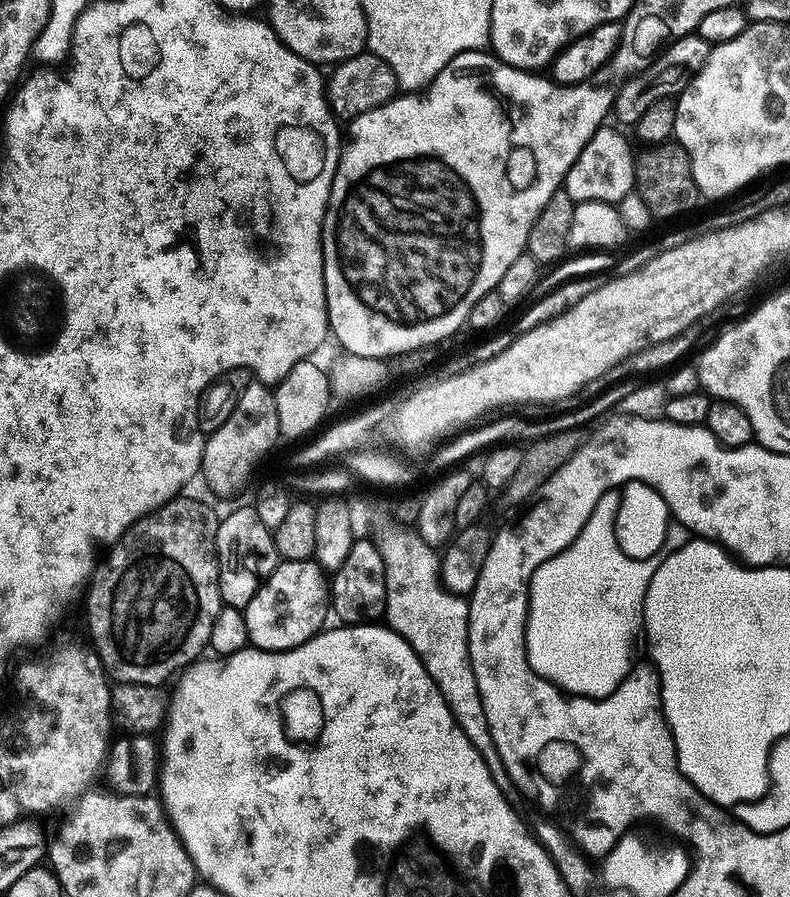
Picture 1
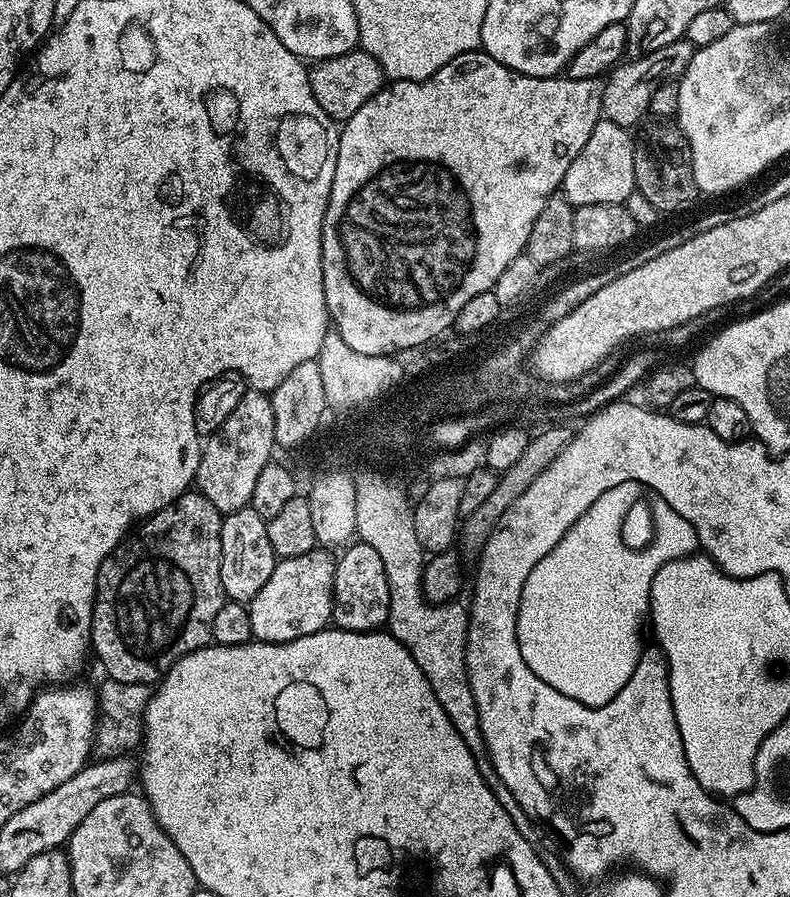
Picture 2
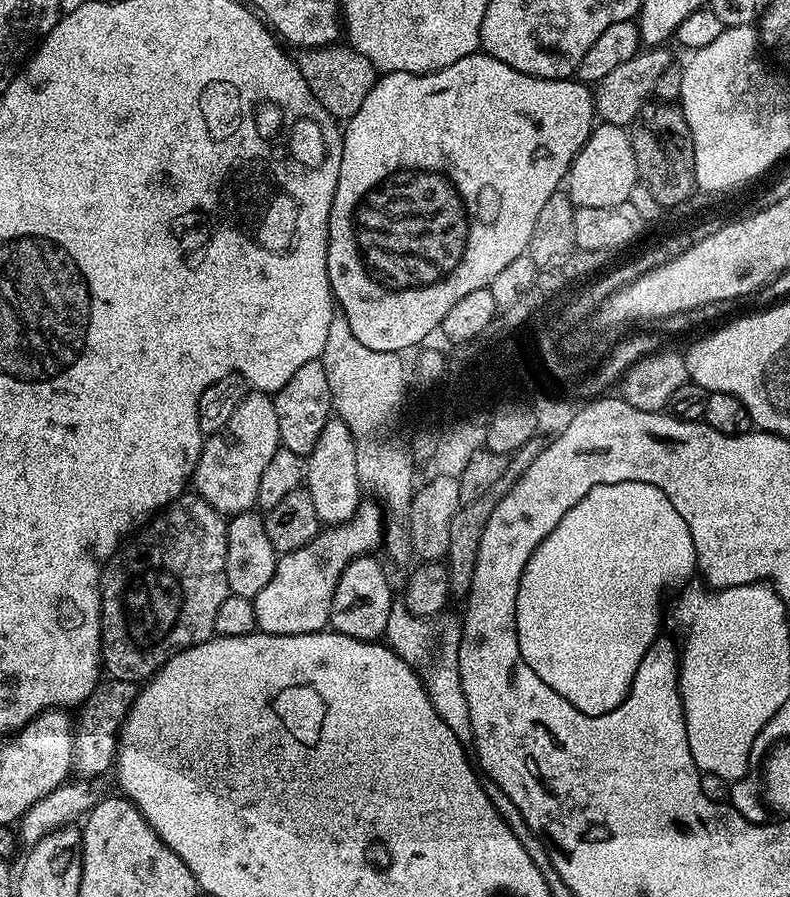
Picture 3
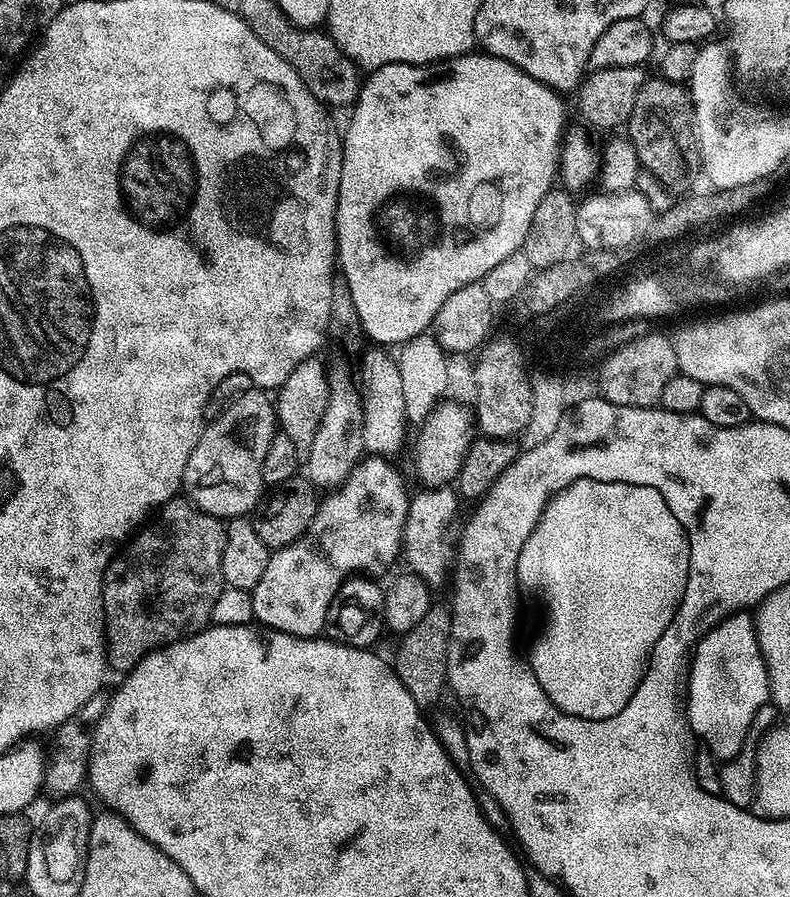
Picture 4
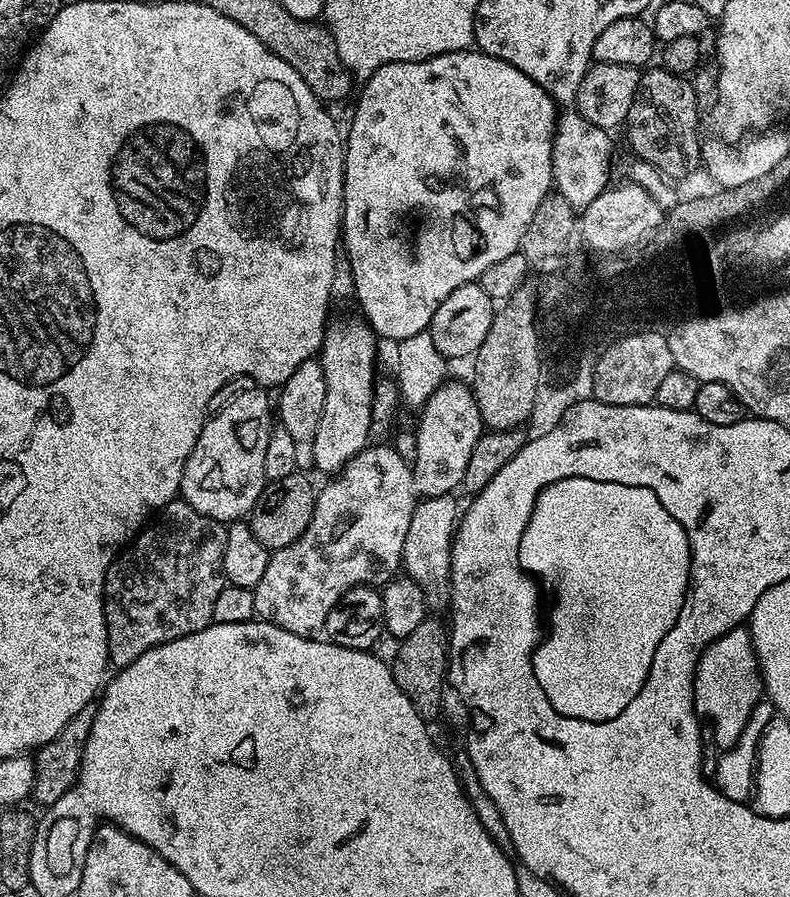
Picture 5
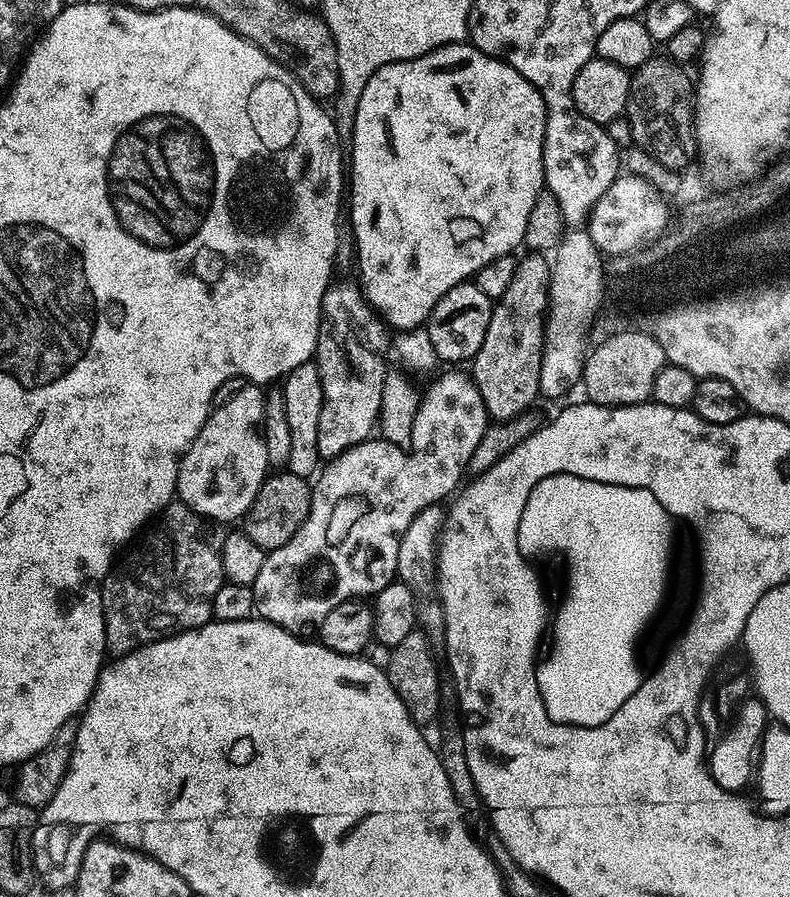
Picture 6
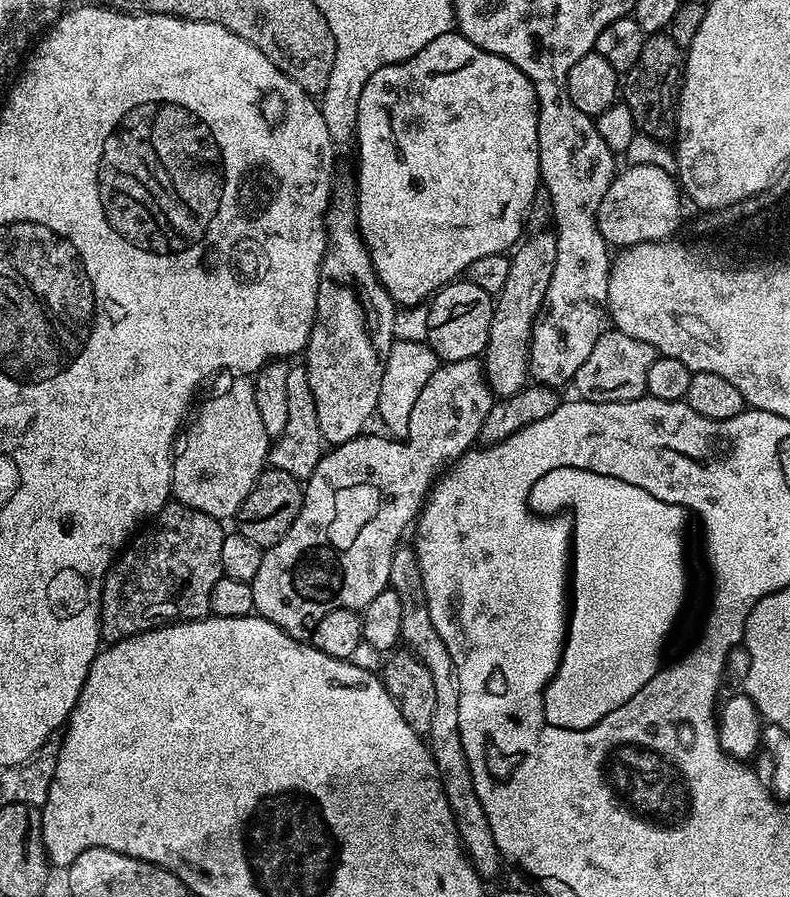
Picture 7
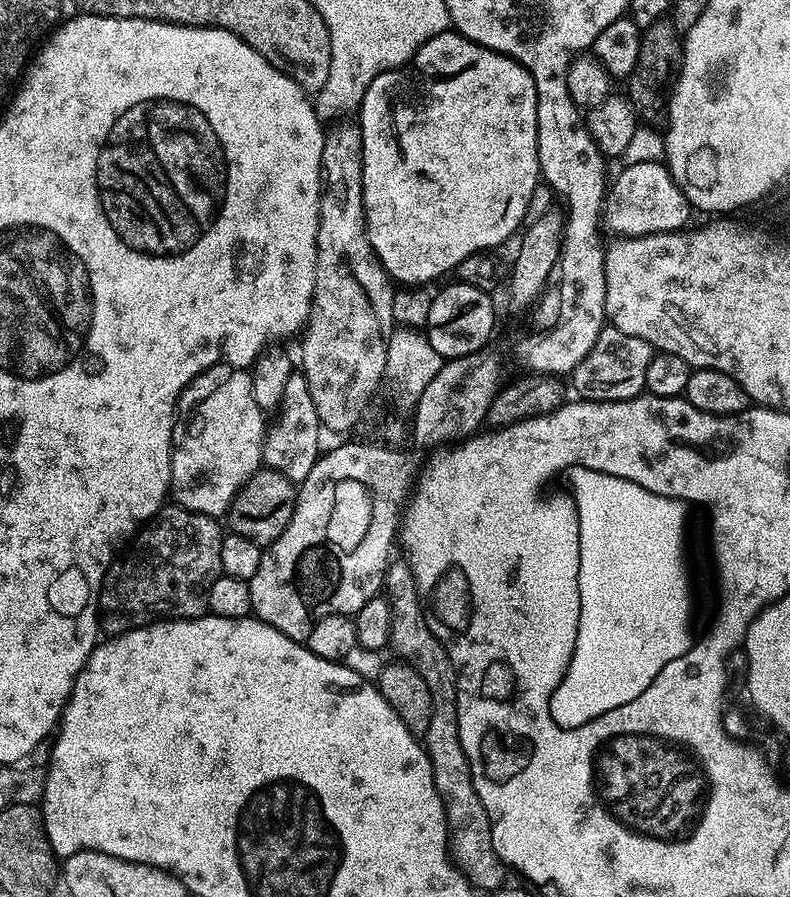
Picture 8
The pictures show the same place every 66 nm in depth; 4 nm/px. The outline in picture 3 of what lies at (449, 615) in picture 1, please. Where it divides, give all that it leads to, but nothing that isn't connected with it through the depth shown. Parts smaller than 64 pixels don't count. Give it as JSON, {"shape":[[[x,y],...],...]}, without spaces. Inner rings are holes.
{"shape":[[[393,603],[390,610],[390,622],[386,622],[386,630],[383,639],[388,647],[393,648],[400,657],[409,665],[415,668],[426,666],[426,674],[424,673],[424,688],[428,692],[430,702],[434,706],[434,710],[438,710],[438,718],[442,718],[442,722],[446,722],[446,726],[450,726],[450,730],[454,730],[454,738],[458,738],[458,742],[462,742],[465,746],[472,744],[472,726],[470,724],[470,706],[466,706],[466,694],[462,686],[462,678],[458,674],[458,646],[460,645],[460,629],[461,625],[456,624],[452,620],[441,619],[437,622],[432,618],[416,616],[409,608],[404,607],[403,603]]]}

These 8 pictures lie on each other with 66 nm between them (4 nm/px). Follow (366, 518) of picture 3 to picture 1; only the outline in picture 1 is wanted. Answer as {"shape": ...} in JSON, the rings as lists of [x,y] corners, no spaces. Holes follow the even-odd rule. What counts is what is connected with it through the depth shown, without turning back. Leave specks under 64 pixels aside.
{"shape":[[[315,559],[281,560],[242,611],[251,647],[285,652],[302,646],[325,627],[324,619],[330,616],[330,584],[325,569]]]}

